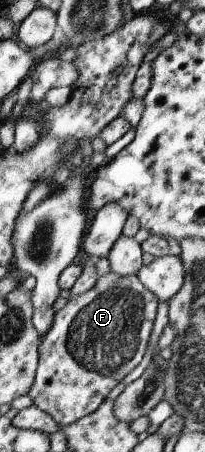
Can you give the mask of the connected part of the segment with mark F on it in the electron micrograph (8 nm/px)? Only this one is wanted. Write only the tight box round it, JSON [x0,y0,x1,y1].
[27,272,157,427]

